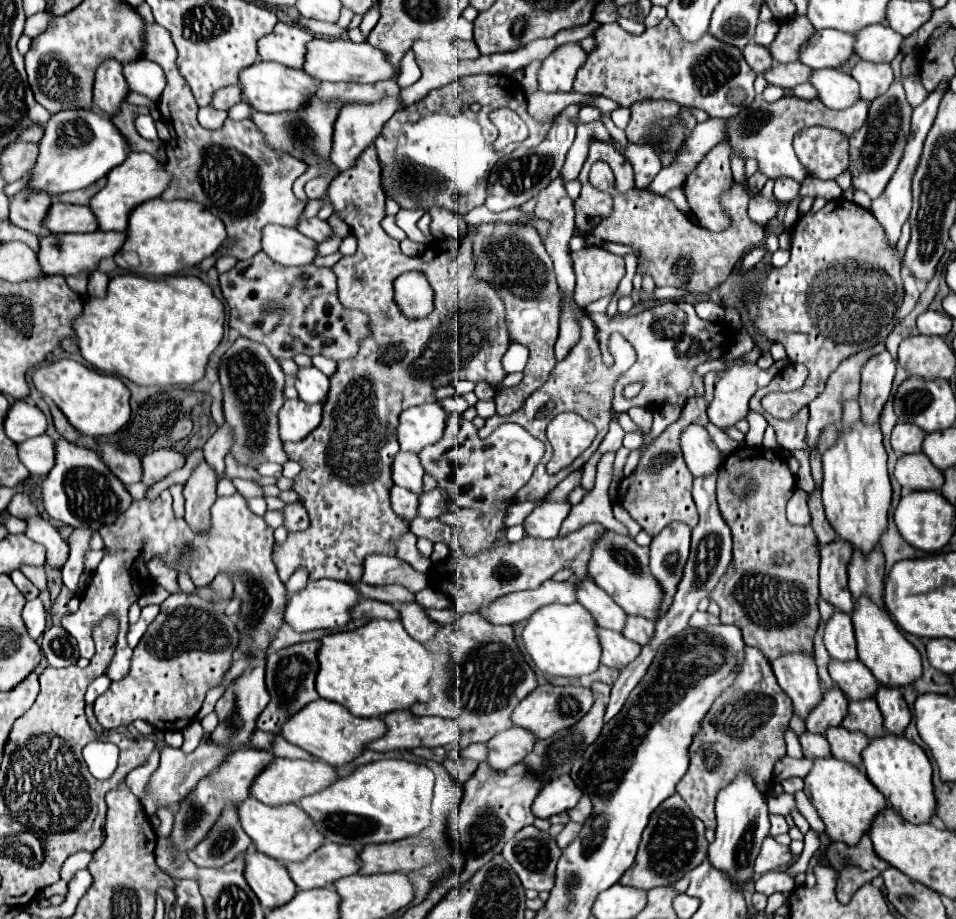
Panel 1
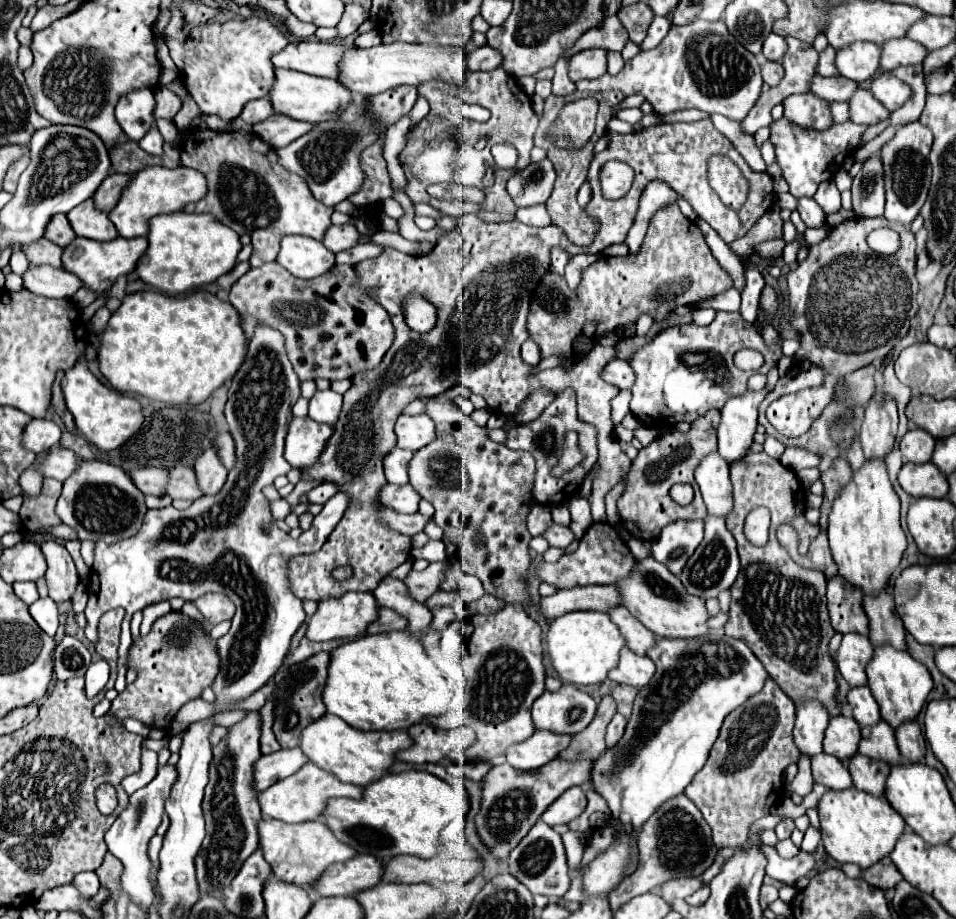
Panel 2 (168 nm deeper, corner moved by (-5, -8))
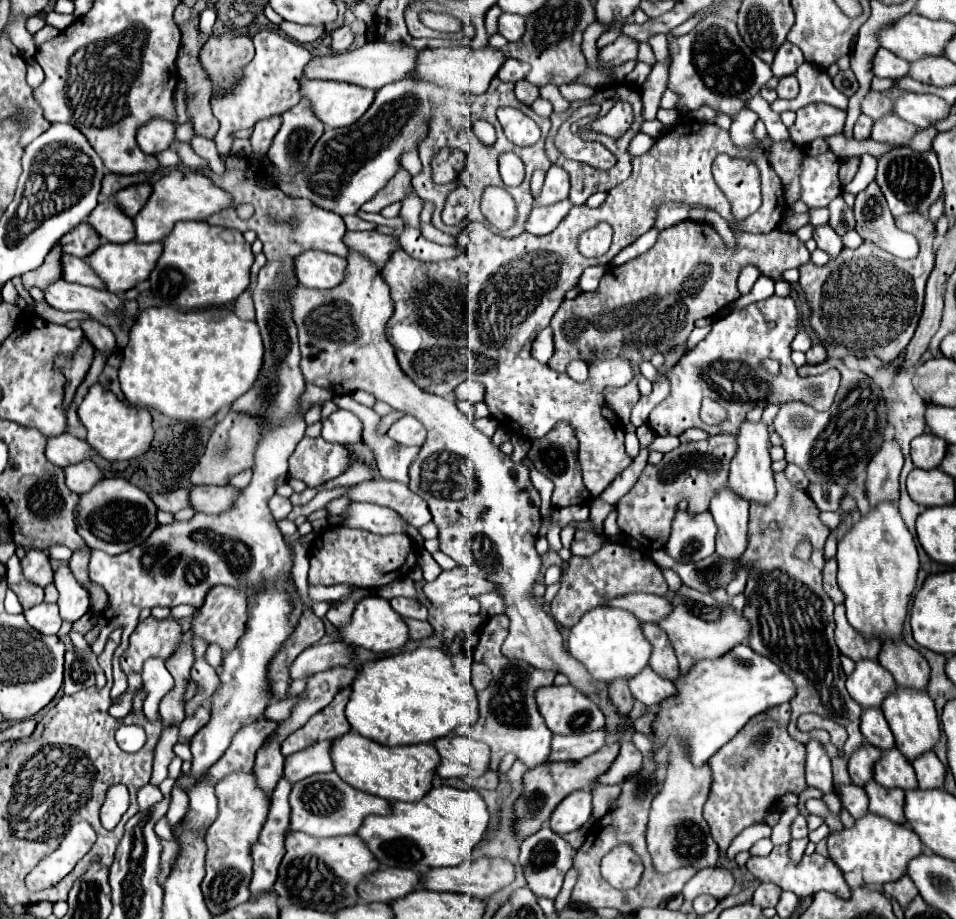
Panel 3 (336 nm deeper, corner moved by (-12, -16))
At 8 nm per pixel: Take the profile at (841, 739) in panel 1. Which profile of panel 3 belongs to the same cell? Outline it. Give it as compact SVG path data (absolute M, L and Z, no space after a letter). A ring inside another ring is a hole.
M870 780L866 784L866 794L870 798L870 812L874 812L878 816L886 816L888 820L892 820L896 824L906 824L904 790L900 790L900 788L888 790L888 788L876 784L874 780Z

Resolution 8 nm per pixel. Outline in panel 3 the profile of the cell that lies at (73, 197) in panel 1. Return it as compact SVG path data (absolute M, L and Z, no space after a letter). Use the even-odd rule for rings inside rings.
M142 182L142 184L134 184L134 186L124 188L124 190L118 192L114 198L116 198L116 202L120 204L120 208L122 208L128 216L134 218L134 216L144 208L144 204L148 202L150 194L152 194L152 186L150 186L148 182Z

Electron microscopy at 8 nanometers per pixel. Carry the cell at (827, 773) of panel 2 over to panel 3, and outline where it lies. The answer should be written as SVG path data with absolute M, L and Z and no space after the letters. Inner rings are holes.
M854 784L842 786L838 798L840 798L842 806L844 806L854 818L860 818L860 816L868 814L868 796L866 796L866 790L864 790L864 788L854 786Z

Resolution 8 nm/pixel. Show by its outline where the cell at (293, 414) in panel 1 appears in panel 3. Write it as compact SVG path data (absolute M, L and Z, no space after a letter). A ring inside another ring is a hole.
M304 436L290 456L290 478L302 480L308 488L322 488L328 480L344 474L350 464L352 456L348 448Z

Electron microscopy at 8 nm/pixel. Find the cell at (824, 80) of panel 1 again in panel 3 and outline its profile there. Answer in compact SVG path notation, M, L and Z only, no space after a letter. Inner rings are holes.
M892 114L892 116L886 116L878 122L874 122L872 140L886 142L892 146L908 146L908 142L914 138L916 132L918 132L916 126L908 124L906 120L900 120L896 114Z

